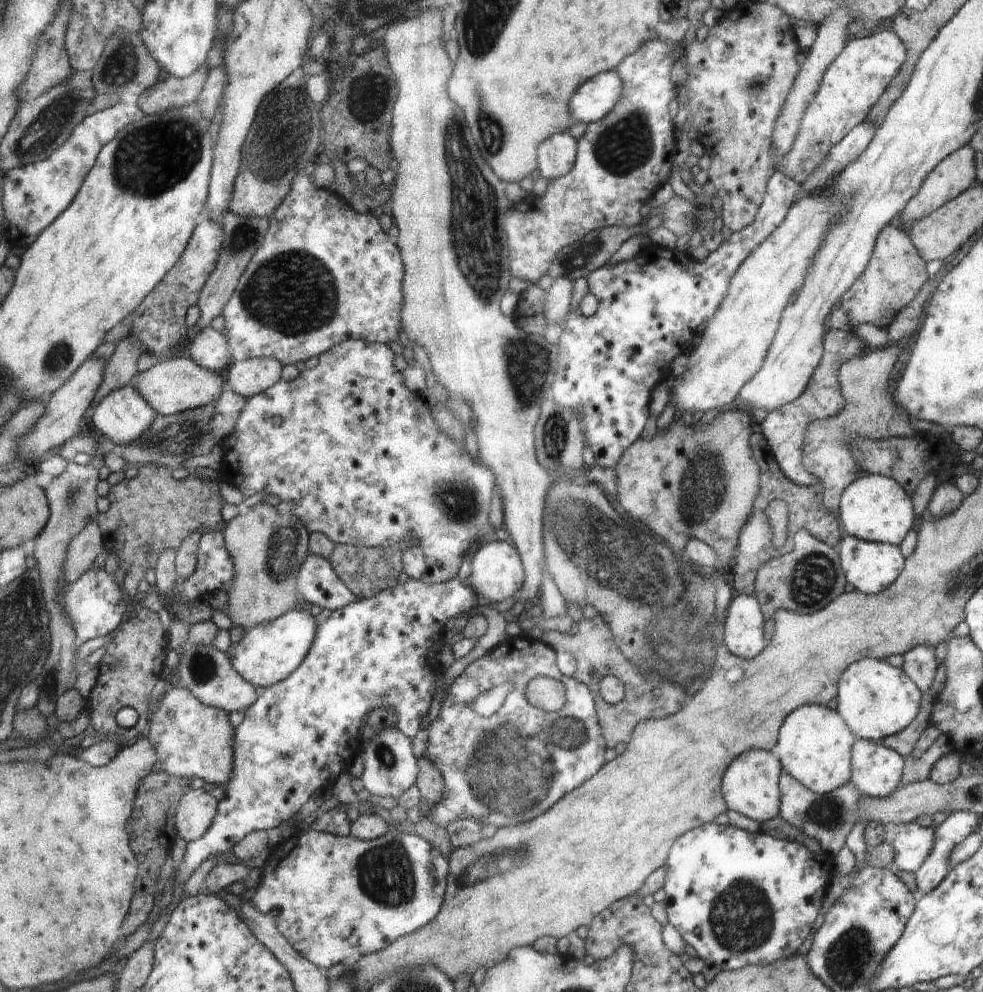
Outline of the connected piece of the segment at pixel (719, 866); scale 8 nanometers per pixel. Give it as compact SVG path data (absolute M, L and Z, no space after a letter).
M707 823L705 826L694 829L688 834L683 835L677 840L670 850L669 859L665 865L665 884L663 885L666 898L666 913L668 914L668 923L672 924L689 947L689 951L704 960L707 965L719 967L722 971L734 971L746 966L746 964L770 964L776 960L789 959L792 954L796 954L798 946L808 938L808 934L812 932L812 924L818 918L820 912L820 904L822 898L826 894L828 882L830 882L830 870L832 866L828 866L826 862L820 862L812 850L808 850L802 842L776 840L767 833L760 831L750 833L746 830L736 828L733 825L716 825L715 823Z

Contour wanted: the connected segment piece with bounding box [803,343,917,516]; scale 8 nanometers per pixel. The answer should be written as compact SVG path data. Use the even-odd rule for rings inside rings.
M894 344L868 350L847 362L839 369L839 386L845 401L845 408L837 416L810 424L803 451L805 469L812 472L825 487L823 506L836 516L840 512L841 496L855 479L862 474L849 452L849 440L856 435L873 440L886 437L908 437L917 431L909 426L909 413L888 390L888 379L894 365L902 354Z

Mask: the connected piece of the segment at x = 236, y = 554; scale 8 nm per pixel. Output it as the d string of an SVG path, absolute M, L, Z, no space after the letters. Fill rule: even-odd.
M264 502L230 522L225 538L237 565L237 578L230 592L228 614L245 633L260 625L266 627L288 610L294 610L299 592L298 572L310 556L309 534L292 512L281 514L276 506Z

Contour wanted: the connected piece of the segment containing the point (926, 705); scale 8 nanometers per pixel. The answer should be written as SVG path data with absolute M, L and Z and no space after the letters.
M927 693L925 699L922 700L921 715L918 715L917 719L905 731L888 736L880 743L887 748L896 750L903 758L910 756L917 746L917 741L921 739L922 734L931 726L930 716L933 715L934 702L935 699Z

